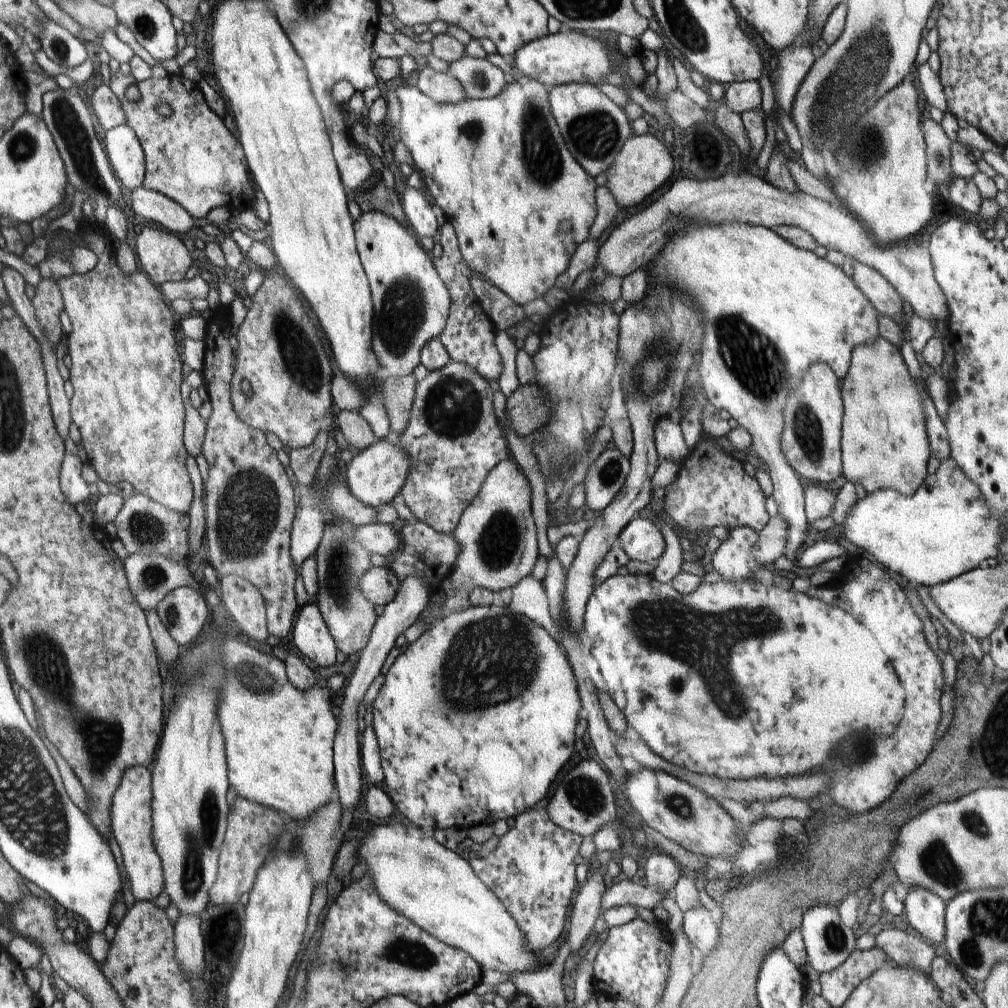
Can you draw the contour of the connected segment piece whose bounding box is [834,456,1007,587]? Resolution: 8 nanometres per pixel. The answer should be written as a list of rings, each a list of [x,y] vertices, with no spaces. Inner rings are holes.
[[[950,456],[941,462],[935,473],[926,475],[920,488],[911,497],[892,489],[875,490],[864,500],[858,500],[846,522],[834,531],[844,536],[845,542],[854,545],[857,553],[874,556],[886,569],[890,568],[904,576],[912,586],[931,587],[985,565],[987,558],[1000,558],[998,546],[1007,540],[1000,524],[996,515],[989,511],[981,490]]]

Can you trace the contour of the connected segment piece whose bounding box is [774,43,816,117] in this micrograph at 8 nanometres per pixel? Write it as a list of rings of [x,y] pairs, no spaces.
[[[796,43],[781,51],[780,62],[778,62],[778,78],[774,85],[775,110],[782,109],[791,117],[792,102],[794,102],[796,91],[810,68],[815,63],[812,55],[811,43],[808,46],[798,46]]]

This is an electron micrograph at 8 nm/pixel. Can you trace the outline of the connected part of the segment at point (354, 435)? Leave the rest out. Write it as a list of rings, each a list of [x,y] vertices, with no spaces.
[[[340,410],[338,428],[342,431],[346,442],[360,451],[379,440],[375,432],[372,432],[368,422],[360,416],[358,410]]]

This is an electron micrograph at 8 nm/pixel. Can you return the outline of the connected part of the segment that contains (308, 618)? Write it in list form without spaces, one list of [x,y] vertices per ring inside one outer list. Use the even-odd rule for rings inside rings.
[[[312,602],[302,605],[298,611],[296,624],[292,628],[292,640],[296,648],[316,669],[331,672],[336,664],[338,648],[322,613]]]

